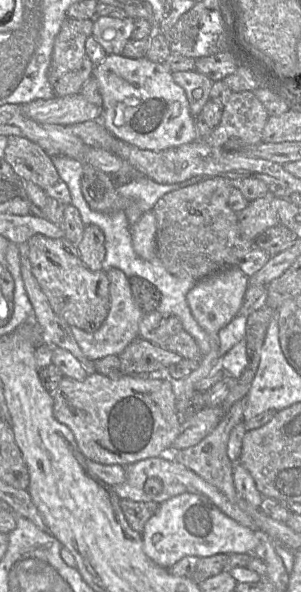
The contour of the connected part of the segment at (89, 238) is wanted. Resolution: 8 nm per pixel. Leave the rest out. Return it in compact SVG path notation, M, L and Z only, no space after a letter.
M97 225L85 226L77 249L81 261L91 271L104 270L104 258L106 255L104 241L104 233Z

